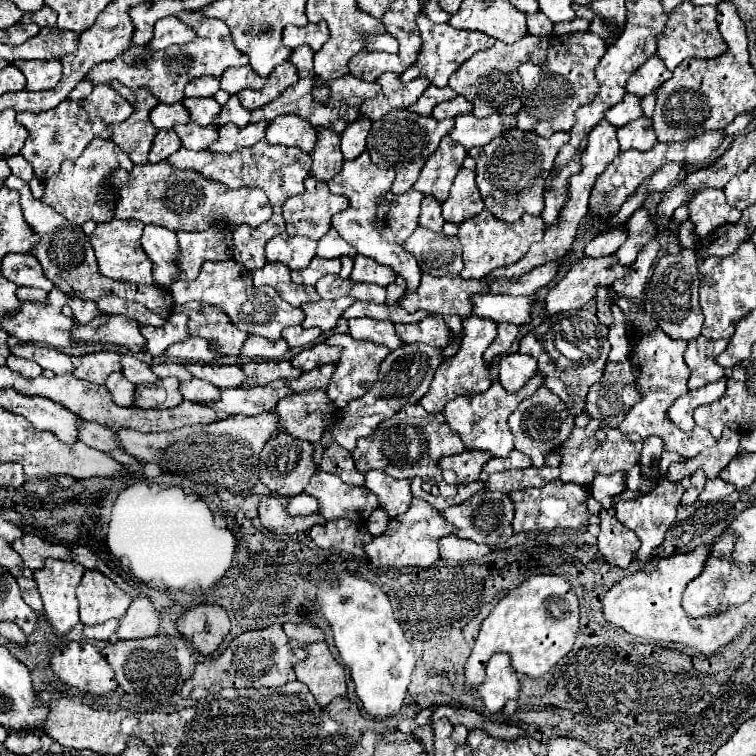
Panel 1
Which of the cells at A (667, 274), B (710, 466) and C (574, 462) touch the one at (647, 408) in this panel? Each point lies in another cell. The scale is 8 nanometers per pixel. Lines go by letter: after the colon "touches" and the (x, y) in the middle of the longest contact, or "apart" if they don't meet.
A: touches (671, 336)
B: touches (702, 450)
C: touches (630, 432)

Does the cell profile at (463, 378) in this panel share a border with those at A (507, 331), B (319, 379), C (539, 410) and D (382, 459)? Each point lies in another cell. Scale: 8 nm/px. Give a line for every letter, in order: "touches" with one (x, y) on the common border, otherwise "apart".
A: touches (489, 345)
B: apart
C: apart
D: touches (428, 411)

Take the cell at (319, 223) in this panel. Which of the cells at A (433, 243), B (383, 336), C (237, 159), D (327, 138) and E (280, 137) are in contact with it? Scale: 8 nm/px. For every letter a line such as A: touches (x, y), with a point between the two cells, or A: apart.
A: apart
B: apart
C: touches (297, 194)
D: touches (317, 179)
E: apart

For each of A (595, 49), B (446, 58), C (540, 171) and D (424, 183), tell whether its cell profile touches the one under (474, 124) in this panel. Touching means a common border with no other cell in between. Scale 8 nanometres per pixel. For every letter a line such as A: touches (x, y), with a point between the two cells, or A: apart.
A: touches (517, 121)
B: apart
C: touches (492, 139)
D: touches (458, 142)

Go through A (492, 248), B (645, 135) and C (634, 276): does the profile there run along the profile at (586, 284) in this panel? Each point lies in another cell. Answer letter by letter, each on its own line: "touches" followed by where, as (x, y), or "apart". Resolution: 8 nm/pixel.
A: apart
B: apart
C: touches (621, 277)

